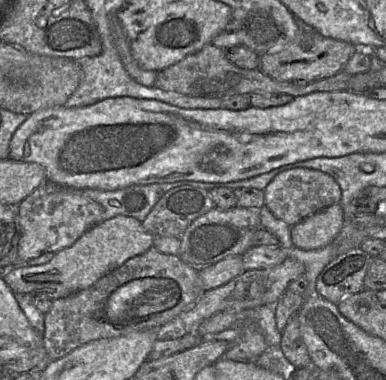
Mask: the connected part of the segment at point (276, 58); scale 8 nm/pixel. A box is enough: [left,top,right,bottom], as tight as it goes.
[260,29,358,83]

